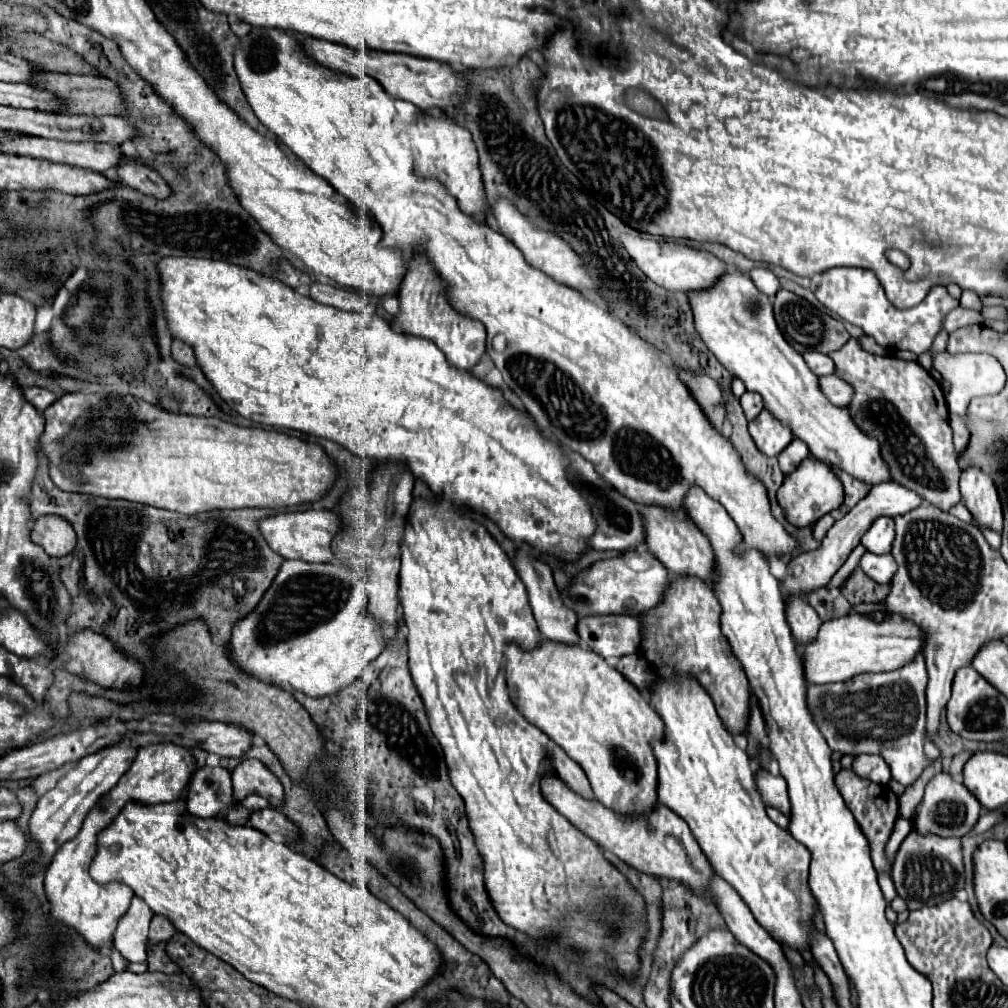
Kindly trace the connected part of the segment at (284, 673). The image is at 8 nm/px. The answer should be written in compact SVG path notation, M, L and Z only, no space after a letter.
M284 560L258 606L232 626L226 650L228 658L232 658L244 674L252 674L252 678L260 678L260 682L272 682L272 686L280 686L288 692L302 692L312 698L336 694L344 686L362 678L364 666L376 660L384 650L384 642L380 640L382 636L376 634L378 630L366 612L366 604L368 596L362 572L334 562L310 564L302 560Z

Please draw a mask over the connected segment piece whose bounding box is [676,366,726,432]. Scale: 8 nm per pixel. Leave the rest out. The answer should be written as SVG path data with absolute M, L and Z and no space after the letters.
M676 366L676 370L680 372L680 378L688 386L688 390L694 394L694 400L700 404L700 408L706 414L706 418L710 420L710 424L718 432L722 432L724 420L726 420L726 406L724 406L720 384L714 378L700 374L700 372L692 374L692 372L682 370L680 366Z

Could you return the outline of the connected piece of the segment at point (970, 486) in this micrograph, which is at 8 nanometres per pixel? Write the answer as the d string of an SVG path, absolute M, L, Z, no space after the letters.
M968 466L960 476L960 492L978 524L1002 532L1002 506L990 474L984 474L980 466Z

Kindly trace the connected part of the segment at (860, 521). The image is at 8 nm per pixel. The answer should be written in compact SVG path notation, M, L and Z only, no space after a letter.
M888 480L888 482L882 482L882 484L872 486L872 490L868 492L868 496L862 498L862 502L854 506L854 510L850 510L842 520L838 520L828 530L828 534L824 536L820 548L816 548L812 552L798 554L798 556L794 556L790 560L790 564L788 564L788 578L784 580L784 596L790 596L790 594L806 594L808 590L816 590L820 586L826 586L830 582L830 578L836 574L836 570L846 562L846 558L852 552L852 548L860 544L862 534L868 530L868 526L878 516L890 516L890 518L894 518L898 514L906 514L910 510L918 508L922 502L924 500L918 494L914 494L906 486L900 486L894 480Z

